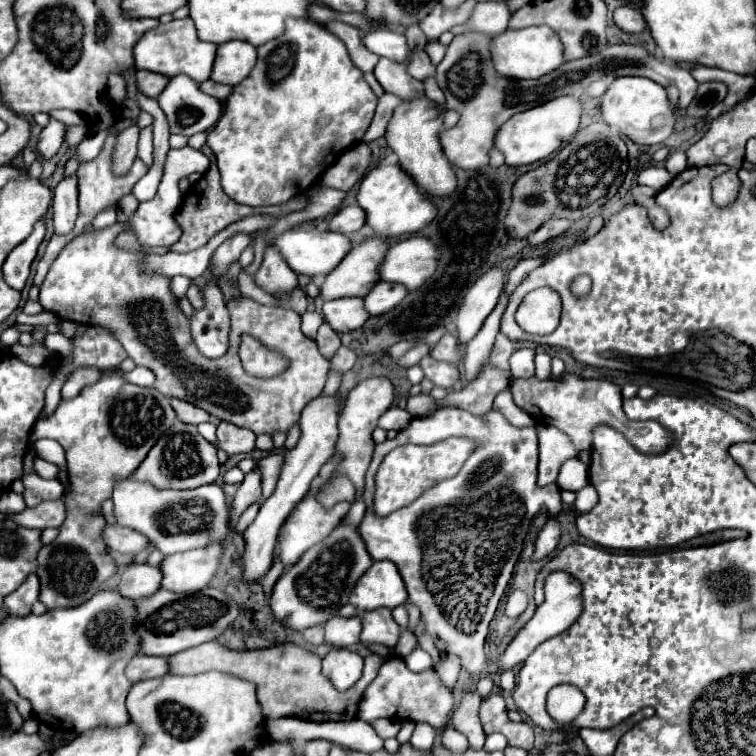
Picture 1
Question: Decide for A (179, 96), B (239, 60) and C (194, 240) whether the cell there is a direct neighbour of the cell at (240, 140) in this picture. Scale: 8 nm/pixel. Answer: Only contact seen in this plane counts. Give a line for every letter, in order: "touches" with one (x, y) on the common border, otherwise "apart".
A: touches (218, 118)
B: touches (251, 69)
C: touches (235, 200)

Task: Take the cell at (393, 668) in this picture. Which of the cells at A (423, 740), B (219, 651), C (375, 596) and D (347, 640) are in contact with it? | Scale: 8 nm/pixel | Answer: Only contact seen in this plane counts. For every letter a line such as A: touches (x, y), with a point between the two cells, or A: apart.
A: touches (428, 723)
B: touches (376, 676)
C: apart
D: apart

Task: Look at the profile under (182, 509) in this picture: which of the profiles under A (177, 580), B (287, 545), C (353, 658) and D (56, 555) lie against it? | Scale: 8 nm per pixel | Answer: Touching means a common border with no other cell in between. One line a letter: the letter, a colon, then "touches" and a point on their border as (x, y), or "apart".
A: touches (196, 548)
B: apart
C: apart
D: touches (116, 484)

